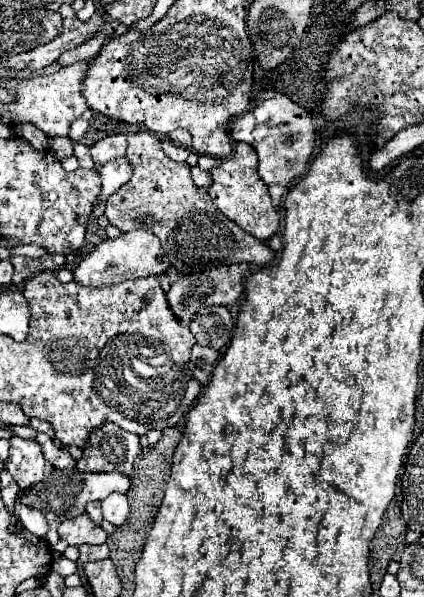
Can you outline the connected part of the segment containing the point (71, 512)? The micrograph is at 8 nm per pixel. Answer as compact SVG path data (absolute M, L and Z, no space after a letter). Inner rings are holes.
M54 470L46 482L40 482L38 486L34 486L32 490L28 490L24 496L20 494L20 502L30 506L30 508L38 508L46 514L46 520L50 524L50 530L46 534L46 540L50 546L54 546L58 542L58 526L68 520L68 518L76 518L78 514L84 514L84 506L92 500L104 500L106 496L110 496L112 492L128 492L130 488L130 478L124 474L116 474L116 472L94 472L94 474L86 474L86 472L78 472L78 470Z

